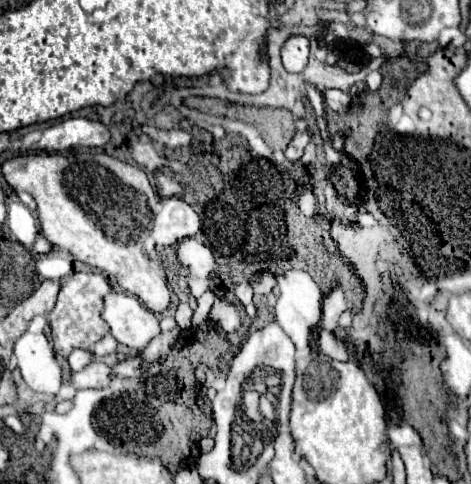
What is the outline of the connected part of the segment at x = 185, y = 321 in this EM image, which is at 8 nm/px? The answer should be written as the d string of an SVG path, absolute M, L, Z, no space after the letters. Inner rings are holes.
M180 303L178 309L176 309L176 321L178 321L178 327L180 327L180 329L192 327L192 315L194 315L194 311L190 309L190 305L188 305L188 303Z

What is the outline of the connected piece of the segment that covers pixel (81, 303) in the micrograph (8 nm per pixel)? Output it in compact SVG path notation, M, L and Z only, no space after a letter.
M74 273L72 277L62 281L62 289L58 293L56 307L50 311L50 329L52 341L56 349L68 355L72 349L92 349L98 339L110 333L108 323L102 319L104 297L112 291L108 279L100 273Z

